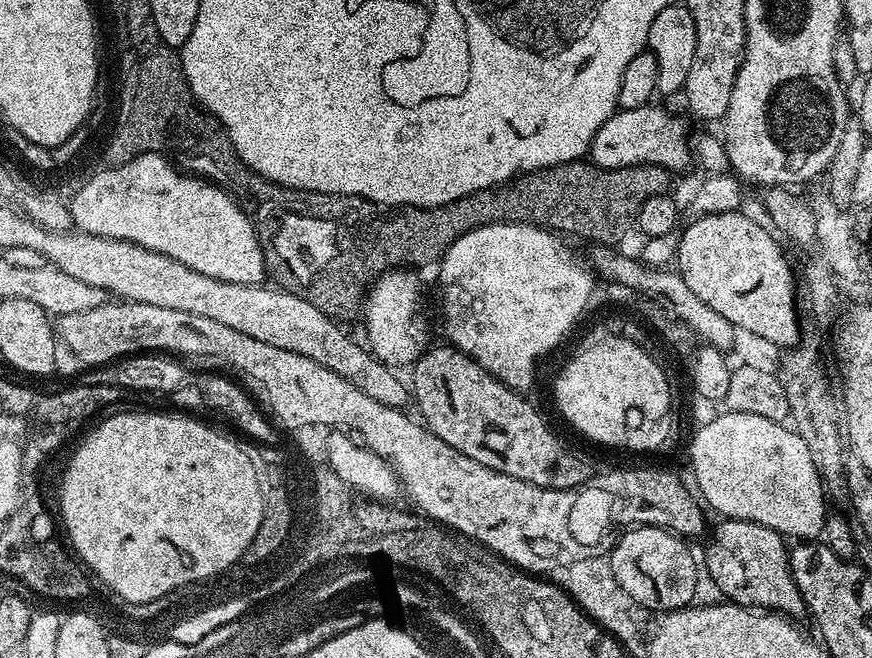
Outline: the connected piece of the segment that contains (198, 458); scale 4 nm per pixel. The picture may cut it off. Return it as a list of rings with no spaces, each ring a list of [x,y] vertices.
[[[120,412],[117,416],[108,416],[76,449],[60,476],[60,516],[64,519],[64,528],[68,531],[71,551],[82,561],[83,567],[95,579],[100,579],[108,587],[109,593],[120,592],[122,601],[128,598],[150,598],[158,595],[158,590],[172,588],[174,582],[200,578],[207,572],[217,572],[229,558],[238,555],[238,549],[244,543],[252,542],[254,534],[262,526],[262,507],[260,491],[255,483],[253,467],[239,449],[235,439],[227,440],[220,432],[191,420],[188,416],[171,416],[168,412]]]

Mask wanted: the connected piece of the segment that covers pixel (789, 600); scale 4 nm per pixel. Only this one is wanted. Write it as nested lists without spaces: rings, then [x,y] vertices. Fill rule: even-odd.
[[[727,518],[719,522],[717,548],[712,552],[712,580],[720,587],[724,595],[721,597],[741,608],[771,610],[789,617],[805,615],[804,597],[792,577],[793,565],[790,563],[790,548],[788,550],[784,545],[787,544],[785,537],[758,522]]]

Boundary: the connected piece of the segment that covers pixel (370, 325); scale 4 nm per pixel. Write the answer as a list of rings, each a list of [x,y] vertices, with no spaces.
[[[399,268],[381,274],[369,287],[365,295],[364,316],[366,318],[367,347],[372,355],[393,370],[407,369],[420,359],[428,336],[426,326],[420,322],[420,282],[415,271]]]

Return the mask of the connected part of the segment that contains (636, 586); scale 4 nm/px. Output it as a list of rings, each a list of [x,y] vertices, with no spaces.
[[[637,526],[625,531],[615,544],[612,576],[622,591],[633,592],[646,607],[654,608],[650,610],[683,610],[695,601],[692,599],[696,596],[696,560],[676,533],[667,528]]]

